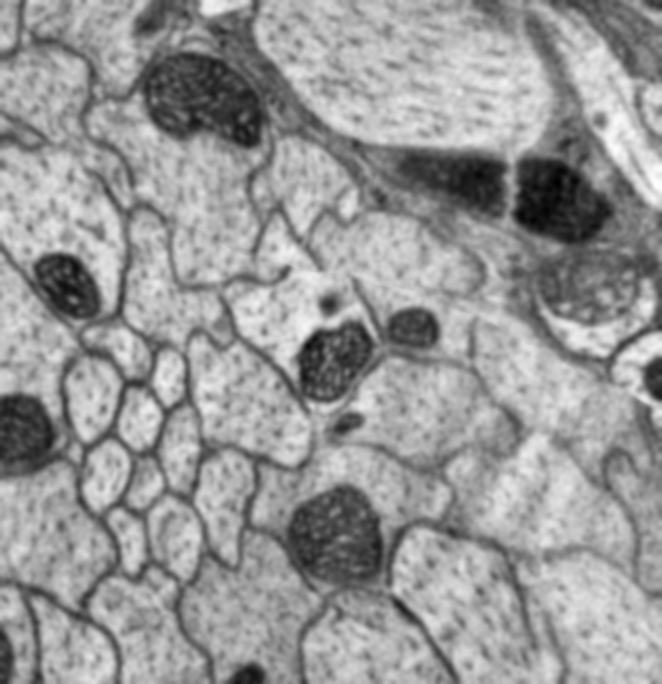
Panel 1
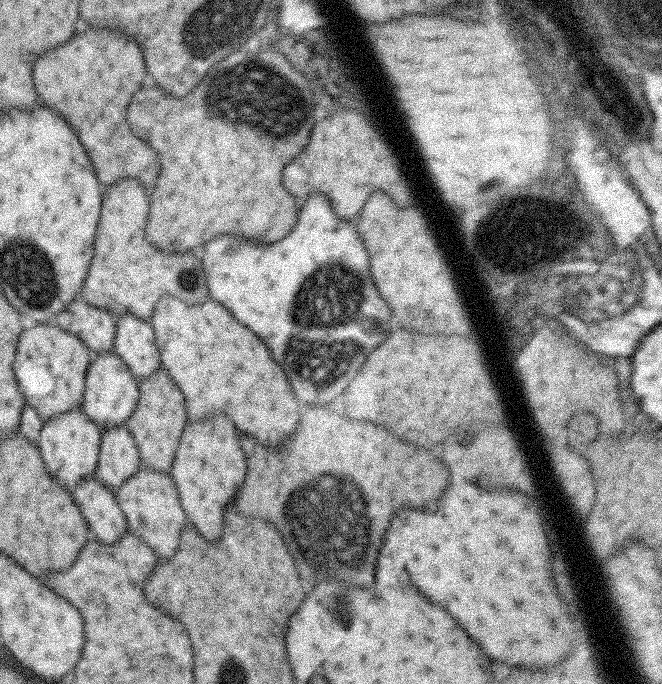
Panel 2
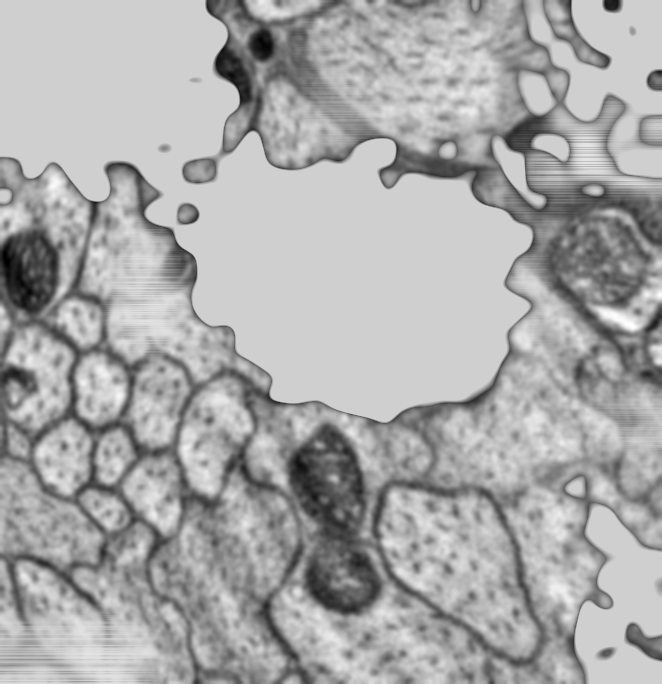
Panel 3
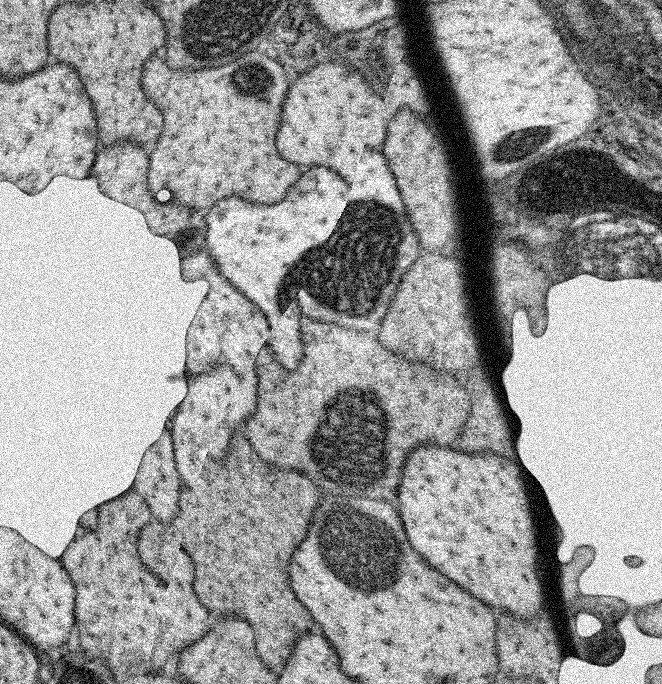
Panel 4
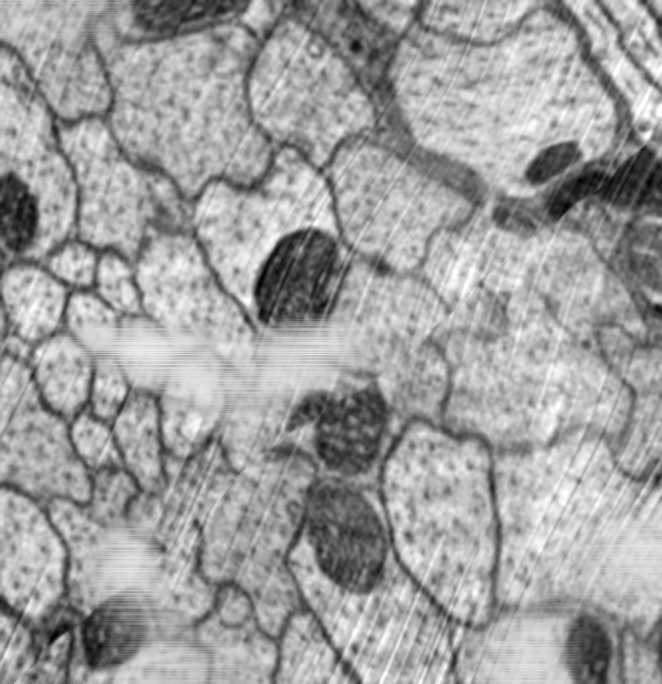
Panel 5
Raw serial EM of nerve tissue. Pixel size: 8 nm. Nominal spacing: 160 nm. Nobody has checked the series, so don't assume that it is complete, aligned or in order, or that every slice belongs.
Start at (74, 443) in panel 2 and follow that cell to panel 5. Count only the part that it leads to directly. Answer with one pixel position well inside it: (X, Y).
(64, 369)

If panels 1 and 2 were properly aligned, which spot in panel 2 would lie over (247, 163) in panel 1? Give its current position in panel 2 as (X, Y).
(286, 176)

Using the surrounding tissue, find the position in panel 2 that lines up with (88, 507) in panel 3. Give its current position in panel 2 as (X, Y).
(83, 480)

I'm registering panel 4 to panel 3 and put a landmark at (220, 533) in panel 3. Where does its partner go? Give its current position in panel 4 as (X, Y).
(236, 516)

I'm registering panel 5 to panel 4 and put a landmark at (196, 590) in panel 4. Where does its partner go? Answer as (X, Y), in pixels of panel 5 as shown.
(209, 583)

